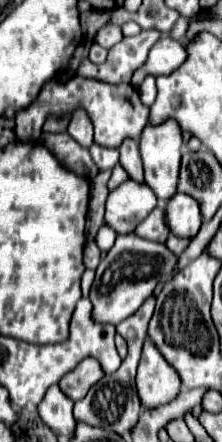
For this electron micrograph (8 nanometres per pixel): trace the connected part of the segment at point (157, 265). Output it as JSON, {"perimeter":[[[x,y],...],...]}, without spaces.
{"perimeter":[[[136,234],[118,236],[116,244],[108,252],[104,260],[100,260],[94,276],[94,284],[90,288],[90,302],[92,302],[92,320],[98,324],[118,324],[132,316],[142,302],[154,292],[156,284],[162,280],[166,282],[174,274],[176,256],[158,242],[150,242],[138,238]]]}

